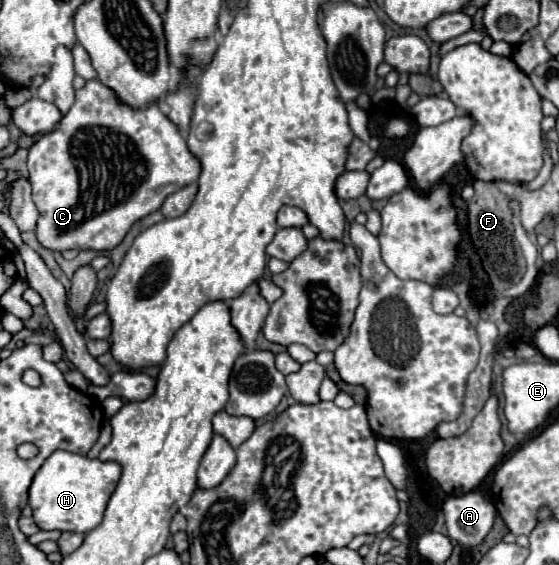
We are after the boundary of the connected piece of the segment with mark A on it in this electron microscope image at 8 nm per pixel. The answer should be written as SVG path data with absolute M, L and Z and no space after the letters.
M480 492L452 496L442 504L446 530L452 540L464 546L478 546L490 532L496 508Z

